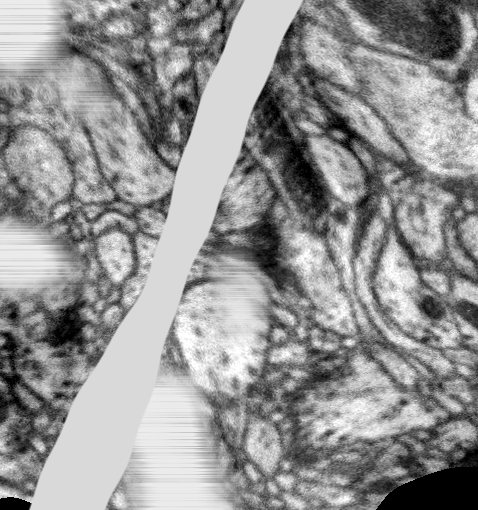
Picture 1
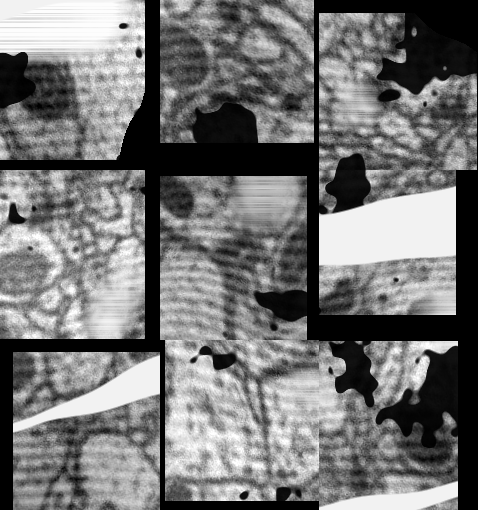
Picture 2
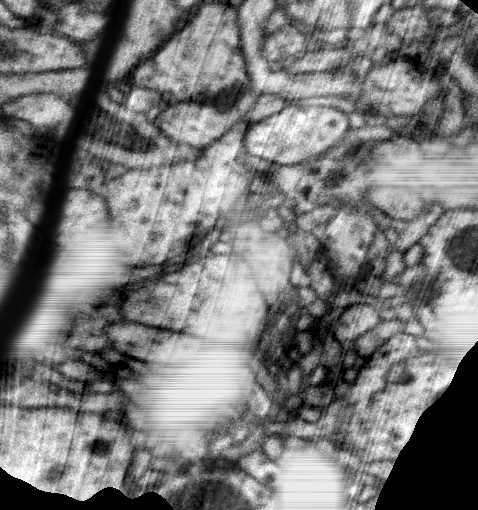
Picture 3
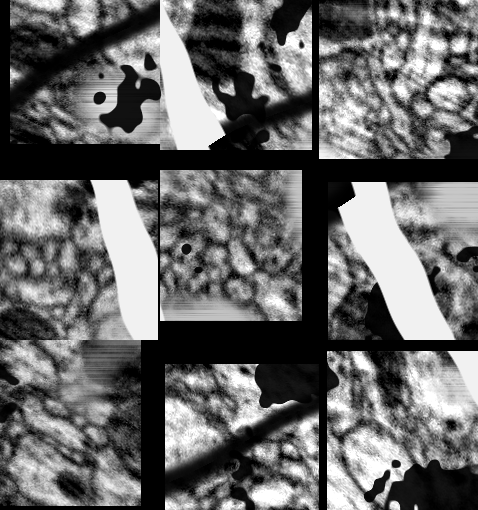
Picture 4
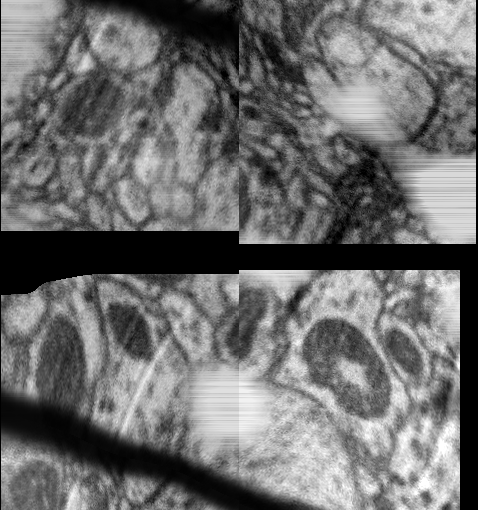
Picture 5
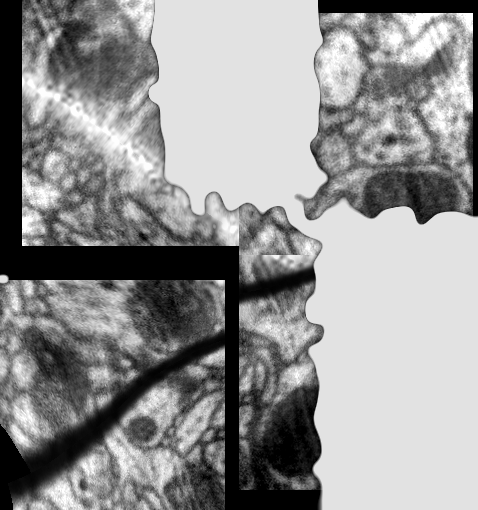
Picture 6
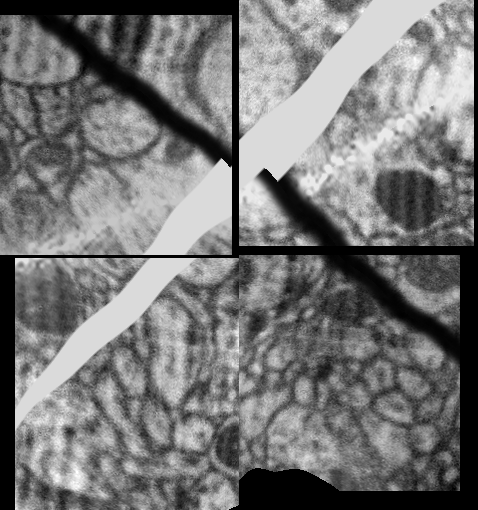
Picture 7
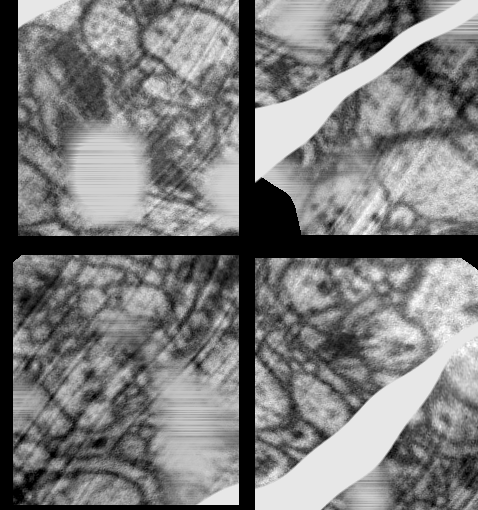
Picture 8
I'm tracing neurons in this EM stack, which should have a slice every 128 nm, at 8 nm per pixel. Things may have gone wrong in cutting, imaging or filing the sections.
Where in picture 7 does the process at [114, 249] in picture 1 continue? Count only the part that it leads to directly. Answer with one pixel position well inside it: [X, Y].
[176, 339]

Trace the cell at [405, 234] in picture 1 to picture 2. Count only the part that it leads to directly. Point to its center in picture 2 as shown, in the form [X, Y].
[190, 198]

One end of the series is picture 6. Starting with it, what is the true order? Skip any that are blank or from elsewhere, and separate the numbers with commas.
6, 4, 7, 2, 5, 3, 8, 1

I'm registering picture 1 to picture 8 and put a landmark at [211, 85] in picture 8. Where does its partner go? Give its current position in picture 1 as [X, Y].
[111, 78]

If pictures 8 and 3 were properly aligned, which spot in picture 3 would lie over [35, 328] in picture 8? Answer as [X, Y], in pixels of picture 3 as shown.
[430, 250]

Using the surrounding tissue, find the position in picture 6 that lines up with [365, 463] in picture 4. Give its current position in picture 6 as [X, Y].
[334, 57]

